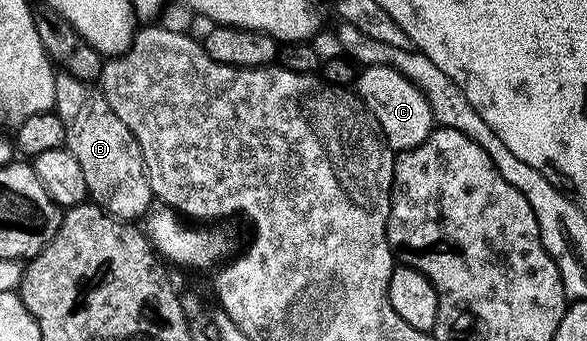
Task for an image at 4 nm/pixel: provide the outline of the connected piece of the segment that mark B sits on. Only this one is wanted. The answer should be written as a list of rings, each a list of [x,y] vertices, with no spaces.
[[[56,73],[53,110],[61,116],[61,124],[65,124],[65,148],[81,164],[90,201],[117,218],[142,219],[153,205],[153,195],[139,141],[129,132],[121,116],[109,108],[102,89],[68,74]]]

